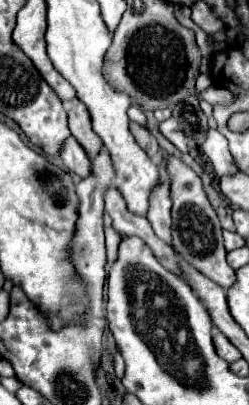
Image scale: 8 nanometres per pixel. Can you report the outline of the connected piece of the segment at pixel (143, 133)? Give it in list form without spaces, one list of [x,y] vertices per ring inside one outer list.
[[[131,124],[131,134],[135,136],[137,144],[139,144],[149,156],[151,156],[151,154],[159,154],[157,140],[155,140],[155,136],[153,136],[147,128],[143,128],[143,126],[139,126],[139,124]]]

